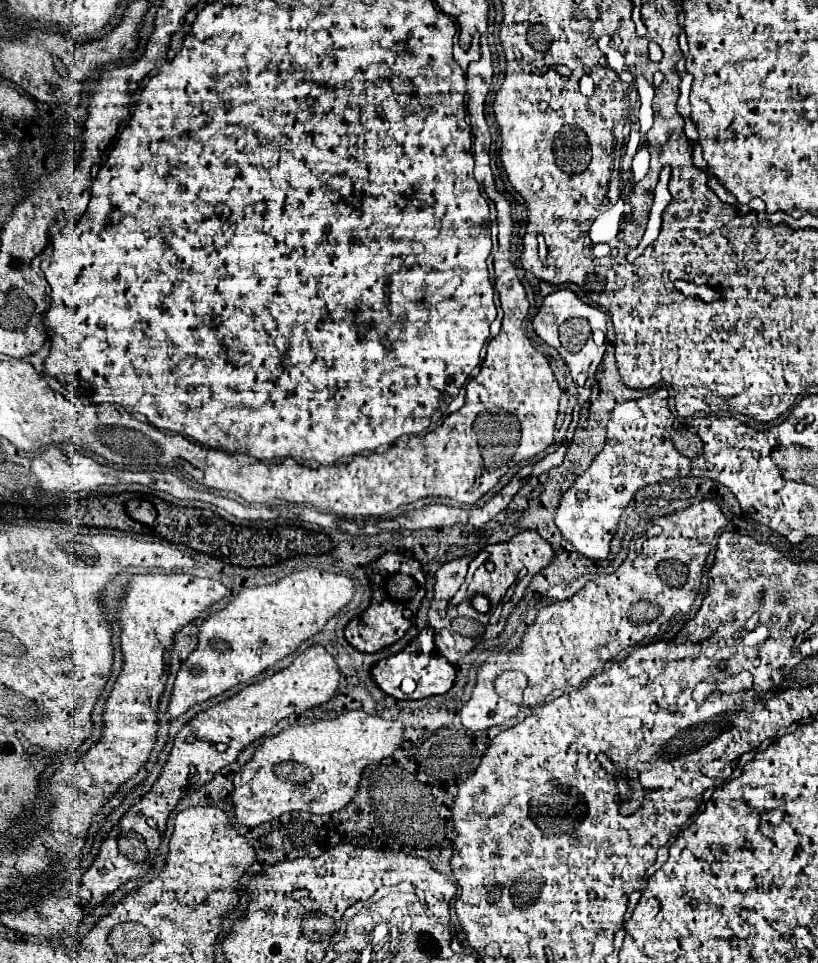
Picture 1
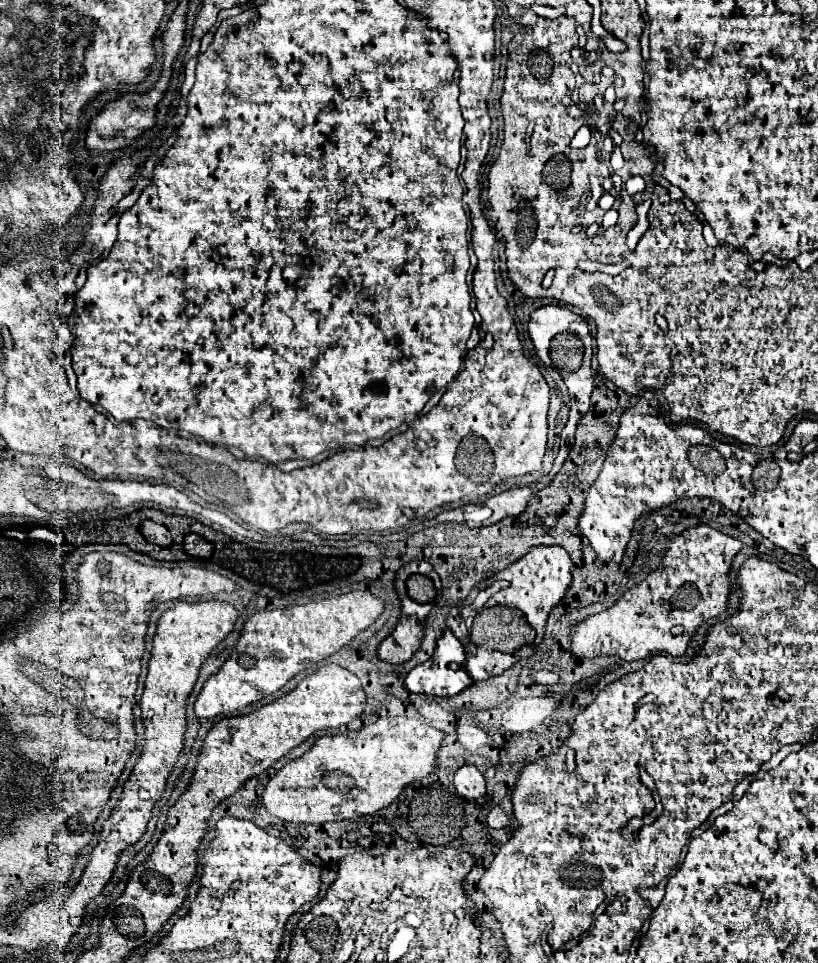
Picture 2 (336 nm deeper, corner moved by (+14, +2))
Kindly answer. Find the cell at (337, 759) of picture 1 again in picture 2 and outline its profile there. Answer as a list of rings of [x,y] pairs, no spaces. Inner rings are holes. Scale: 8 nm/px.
[[[392,717],[378,719],[372,725],[364,725],[360,731],[346,731],[338,735],[324,735],[314,741],[314,745],[298,759],[286,763],[274,777],[270,777],[262,803],[268,813],[294,823],[316,823],[322,825],[326,821],[342,821],[354,819],[362,815],[374,815],[376,811],[388,807],[398,799],[400,791],[414,783],[422,781],[436,767],[436,751],[442,741],[442,731],[434,729],[422,719],[408,717]]]

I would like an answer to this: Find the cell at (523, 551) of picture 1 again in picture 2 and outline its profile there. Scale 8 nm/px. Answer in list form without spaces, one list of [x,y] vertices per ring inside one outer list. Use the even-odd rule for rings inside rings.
[[[544,545],[544,547],[532,547],[524,557],[508,565],[504,571],[500,571],[498,579],[510,579],[510,586],[501,590],[505,598],[506,606],[512,609],[520,609],[524,617],[528,617],[528,623],[532,629],[544,629],[546,617],[550,609],[564,597],[568,585],[570,585],[570,555],[560,545]]]

